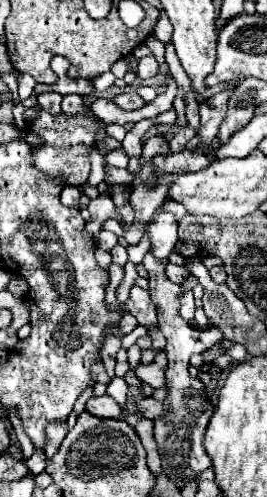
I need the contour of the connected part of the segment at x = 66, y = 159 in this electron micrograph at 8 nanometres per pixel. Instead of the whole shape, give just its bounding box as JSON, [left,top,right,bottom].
[30,106,100,186]

